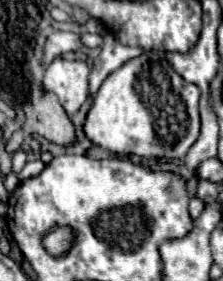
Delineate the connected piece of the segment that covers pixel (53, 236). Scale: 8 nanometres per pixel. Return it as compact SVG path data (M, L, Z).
M54 228L50 230L50 234L44 238L44 246L50 254L54 256L62 256L68 252L72 244L72 234L70 234L70 228Z

